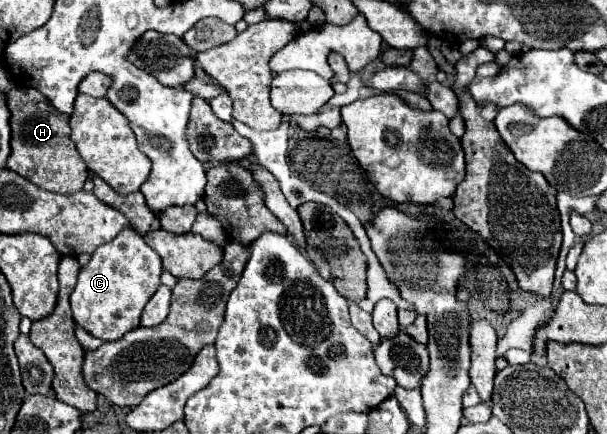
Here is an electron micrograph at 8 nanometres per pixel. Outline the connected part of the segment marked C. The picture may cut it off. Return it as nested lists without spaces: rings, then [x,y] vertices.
[[[123,228],[111,242],[99,246],[89,264],[79,272],[77,286],[71,294],[75,322],[101,340],[119,340],[139,326],[141,312],[159,288],[161,258],[155,254],[135,228]]]

